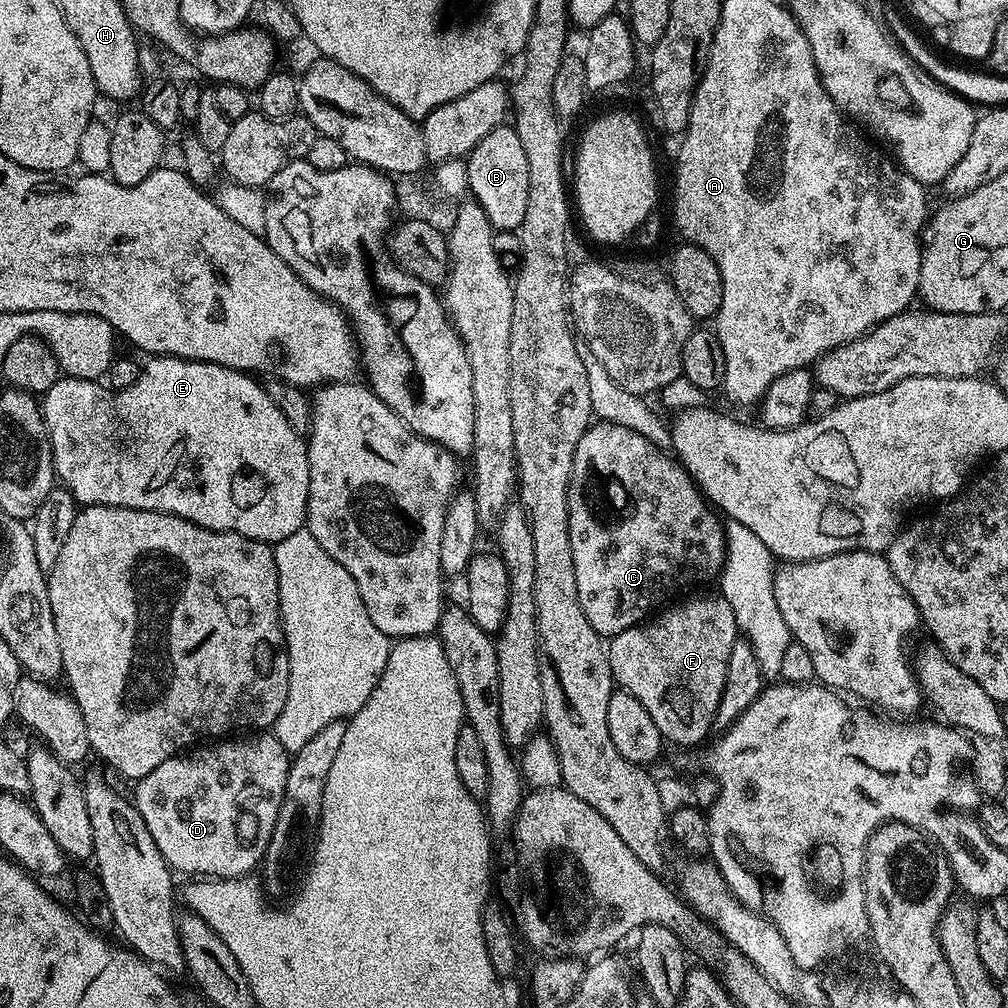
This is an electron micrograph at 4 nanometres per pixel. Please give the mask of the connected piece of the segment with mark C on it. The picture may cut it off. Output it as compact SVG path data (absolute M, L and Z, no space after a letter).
M593 423L582 434L582 438L578 438L578 450L574 450L574 466L568 487L568 530L570 532L570 550L574 560L574 582L578 586L578 602L582 606L590 626L594 626L594 630L601 638L611 638L622 634L622 630L636 627L649 613L659 609L665 603L663 600L675 588L684 588L687 584L700 584L703 580L715 581L719 577L720 569L724 567L724 555L726 554L724 526L721 517L710 507L704 493L697 488L692 477L669 453L655 448L649 440L642 438L642 434L638 434L634 430L626 430L626 426L618 424Z

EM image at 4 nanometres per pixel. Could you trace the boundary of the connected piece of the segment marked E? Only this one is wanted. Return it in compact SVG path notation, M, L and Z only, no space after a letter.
M158 356L149 361L149 364L145 363L141 367L140 377L138 382L134 382L134 386L126 386L117 392L94 380L79 380L73 376L64 376L56 380L48 392L43 393L42 411L52 466L59 483L68 489L68 493L75 498L77 505L93 504L169 512L215 532L242 534L246 538L254 538L258 542L273 546L282 542L282 538L290 538L290 534L301 531L308 518L308 487L310 486L308 445L305 437L293 430L290 422L286 422L286 414L282 414L282 410L278 410L270 394L266 394L263 383L249 373L239 372L233 368L223 368L201 360Z

